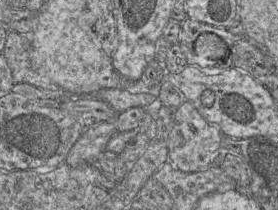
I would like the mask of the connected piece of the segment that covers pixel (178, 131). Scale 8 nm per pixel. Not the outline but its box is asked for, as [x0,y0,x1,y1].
[168,100,223,172]

